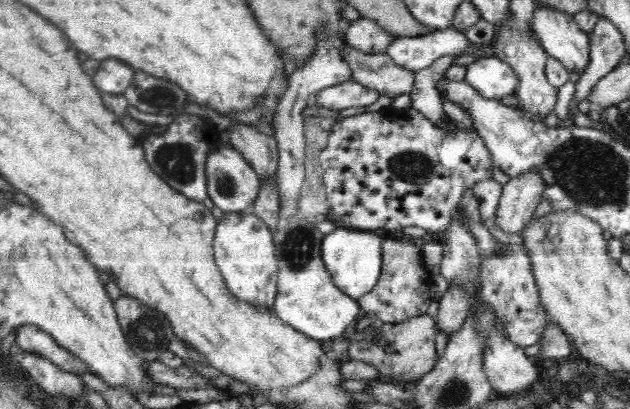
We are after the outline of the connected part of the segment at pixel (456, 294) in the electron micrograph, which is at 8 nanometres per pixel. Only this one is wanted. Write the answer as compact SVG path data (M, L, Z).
M451 285L438 304L438 313L435 314L437 326L439 330L443 330L443 334L449 340L465 325L469 310L471 310L469 297L461 286Z

